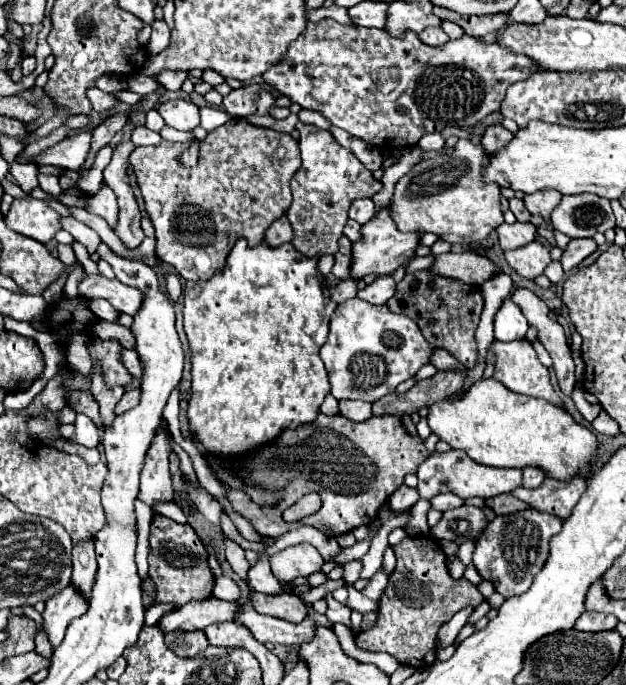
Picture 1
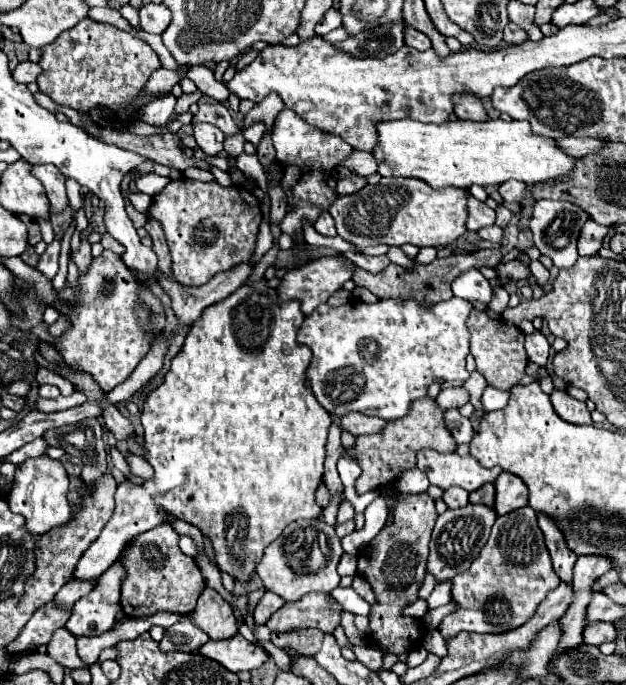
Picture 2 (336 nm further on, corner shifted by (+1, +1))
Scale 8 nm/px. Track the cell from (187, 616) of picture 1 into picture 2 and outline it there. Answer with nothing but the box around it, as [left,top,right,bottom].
[267,593,343,633]

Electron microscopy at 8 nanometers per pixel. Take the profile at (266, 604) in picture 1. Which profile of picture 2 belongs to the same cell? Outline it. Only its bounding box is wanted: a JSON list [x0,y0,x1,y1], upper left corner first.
[271,629,323,655]

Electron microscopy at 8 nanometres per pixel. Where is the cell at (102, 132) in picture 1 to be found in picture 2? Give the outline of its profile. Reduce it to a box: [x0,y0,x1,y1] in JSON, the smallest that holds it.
[37,241,61,279]

